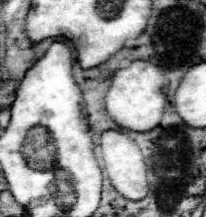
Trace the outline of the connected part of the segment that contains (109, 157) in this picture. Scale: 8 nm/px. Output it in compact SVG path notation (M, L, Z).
M108 129L100 135L102 159L114 189L126 199L144 199L148 195L146 163L140 147L124 133Z

